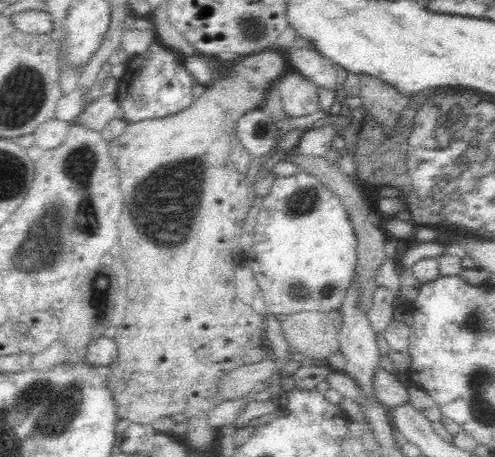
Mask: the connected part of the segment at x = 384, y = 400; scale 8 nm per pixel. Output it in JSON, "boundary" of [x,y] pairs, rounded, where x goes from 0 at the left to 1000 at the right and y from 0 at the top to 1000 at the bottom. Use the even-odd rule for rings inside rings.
{"boundary":[[[760,801],[752,818],[752,845],[764,877],[782,891],[808,888],[812,880],[826,880],[824,853],[800,829],[800,821]]]}

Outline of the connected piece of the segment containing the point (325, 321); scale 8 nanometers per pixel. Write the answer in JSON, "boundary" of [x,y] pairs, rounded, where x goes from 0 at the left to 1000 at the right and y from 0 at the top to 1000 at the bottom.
{"boundary":[[[606,681],[578,689],[566,720],[590,768],[608,770],[622,786],[661,786],[685,766],[683,709],[657,683]]]}

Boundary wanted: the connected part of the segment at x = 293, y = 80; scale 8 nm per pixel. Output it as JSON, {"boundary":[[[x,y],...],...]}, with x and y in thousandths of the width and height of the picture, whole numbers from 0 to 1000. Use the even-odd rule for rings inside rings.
{"boundary":[[[600,155],[574,158],[554,186],[562,193],[572,241],[582,256],[612,256],[651,241],[640,188]]]}

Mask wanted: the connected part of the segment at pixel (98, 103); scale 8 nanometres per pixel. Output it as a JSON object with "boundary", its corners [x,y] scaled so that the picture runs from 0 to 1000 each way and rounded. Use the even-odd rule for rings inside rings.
{"boundary":[[[236,206],[210,208],[200,214],[188,212],[178,236],[168,241],[149,271],[204,287],[224,263],[234,260],[232,252],[240,241],[242,228]]]}

